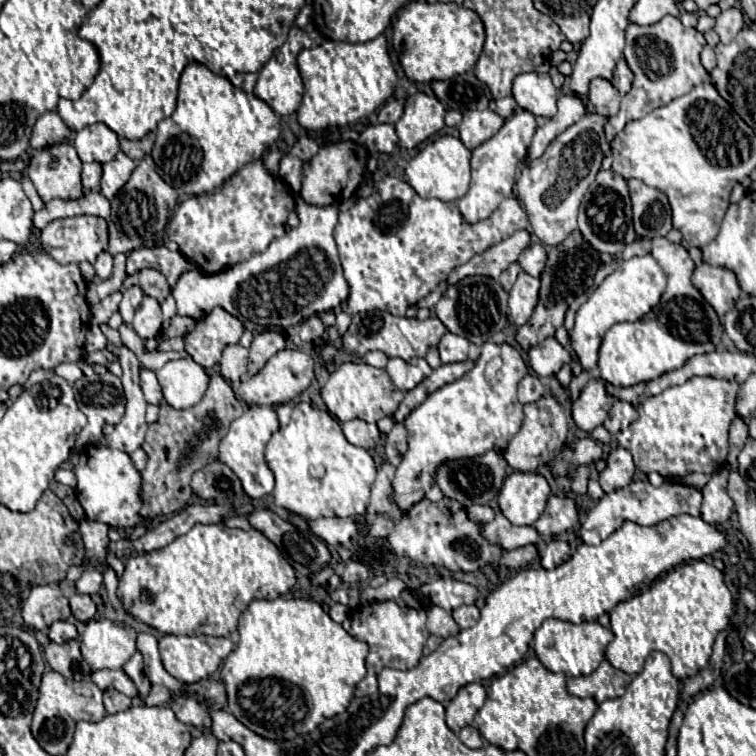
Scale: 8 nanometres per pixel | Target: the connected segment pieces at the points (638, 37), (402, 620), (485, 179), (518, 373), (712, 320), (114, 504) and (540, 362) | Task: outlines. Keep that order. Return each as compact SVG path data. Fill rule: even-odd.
M665 15L659 23L649 27L631 23L627 27L625 41L625 59L631 71L635 73L635 79L631 91L621 101L618 114L608 118L604 127L609 142L631 121L637 121L653 109L663 107L673 99L689 93L697 83L711 81L709 73L703 69L699 61L699 53L705 47L705 37L697 29L683 27L681 21L673 15Z
M403 593L399 601L383 601L383 603L369 603L363 605L359 613L351 615L343 627L349 635L369 645L369 655L365 659L367 663L367 675L365 679L355 687L357 697L365 697L377 691L377 675L383 667L391 669L413 669L421 655L423 645L427 641L427 627L425 627L427 613L423 605L417 601L415 595Z
M517 109L515 115L505 119L503 127L491 139L487 139L485 143L481 143L479 147L473 149L473 155L471 155L471 185L469 185L467 195L461 197L459 203L457 203L461 215L467 223L477 223L477 221L487 219L503 199L511 197L517 167L525 159L527 147L529 147L533 135L535 135L535 131L537 131L535 117L529 111Z
M483 343L473 369L461 379L431 393L425 403L405 419L409 451L397 467L393 489L403 511L423 499L423 491L433 485L433 467L445 459L477 457L489 449L503 453L511 437L519 431L523 405L517 401L517 383L527 375L527 365L519 351L507 343Z
M665 237L651 239L651 243L651 255L667 275L667 289L661 297L661 303L639 321L613 325L605 333L599 349L601 379L619 387L651 381L663 373L683 367L685 361L689 361L693 355L715 351L723 335L719 317L713 313L711 305L705 301L699 289L691 283L695 263L687 249L683 245L671 243Z
M91 445L79 453L79 463L73 467L73 473L77 477L77 499L85 509L87 519L111 523L111 527L119 529L135 527L141 523L141 499L137 499L141 475L133 467L127 453L105 445Z
M555 337L545 339L529 351L529 365L539 377L553 377L563 365L571 363L571 353L557 343Z

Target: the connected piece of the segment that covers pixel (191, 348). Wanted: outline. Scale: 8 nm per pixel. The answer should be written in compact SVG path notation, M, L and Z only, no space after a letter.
M215 307L205 319L197 321L197 327L185 337L185 351L195 363L209 369L219 363L221 353L227 345L239 343L245 327L243 323L227 313L223 307Z

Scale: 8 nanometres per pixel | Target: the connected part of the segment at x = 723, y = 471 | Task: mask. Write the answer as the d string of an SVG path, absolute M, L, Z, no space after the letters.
M721 467L711 475L707 485L701 489L703 493L701 517L711 525L727 521L733 511L733 499L727 493L727 479L729 479L729 469Z

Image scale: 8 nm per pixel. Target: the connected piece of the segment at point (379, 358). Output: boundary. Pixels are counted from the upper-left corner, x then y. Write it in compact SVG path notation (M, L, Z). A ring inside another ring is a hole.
M369 351L361 357L361 363L367 363L367 365L373 365L373 367L385 367L387 365L387 355L381 353L381 351Z

